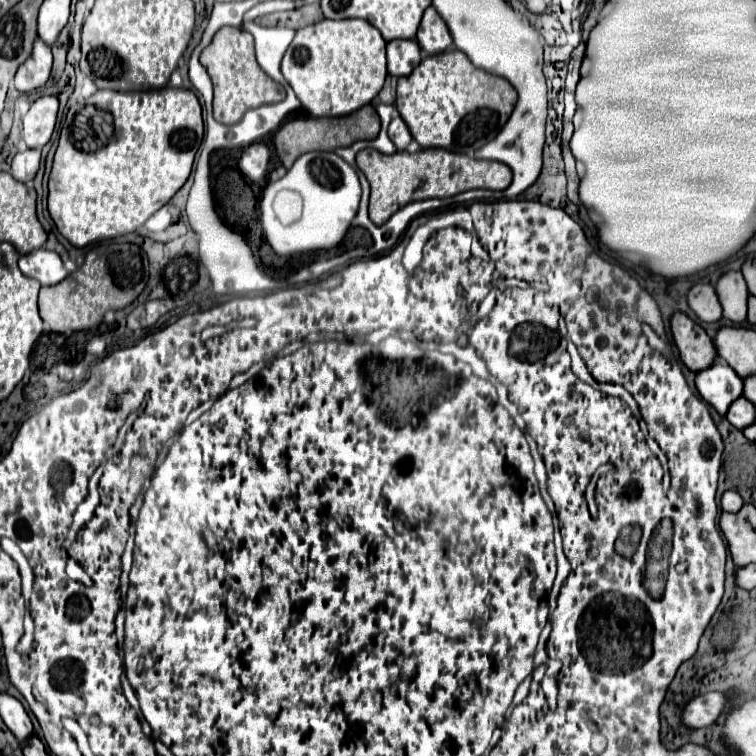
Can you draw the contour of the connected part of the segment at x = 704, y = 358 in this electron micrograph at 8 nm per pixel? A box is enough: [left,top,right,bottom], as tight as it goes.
[670,312,716,372]

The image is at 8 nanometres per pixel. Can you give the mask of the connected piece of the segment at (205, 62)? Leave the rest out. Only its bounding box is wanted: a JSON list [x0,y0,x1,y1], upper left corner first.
[200,26,284,124]

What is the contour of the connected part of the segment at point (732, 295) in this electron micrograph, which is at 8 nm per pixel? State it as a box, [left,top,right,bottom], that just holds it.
[716,272,748,322]

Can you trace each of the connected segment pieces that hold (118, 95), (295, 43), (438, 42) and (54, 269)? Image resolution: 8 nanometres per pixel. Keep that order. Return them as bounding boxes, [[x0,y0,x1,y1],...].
[[48,86,204,246],[282,18,386,116],[416,6,452,54],[18,248,68,286]]

